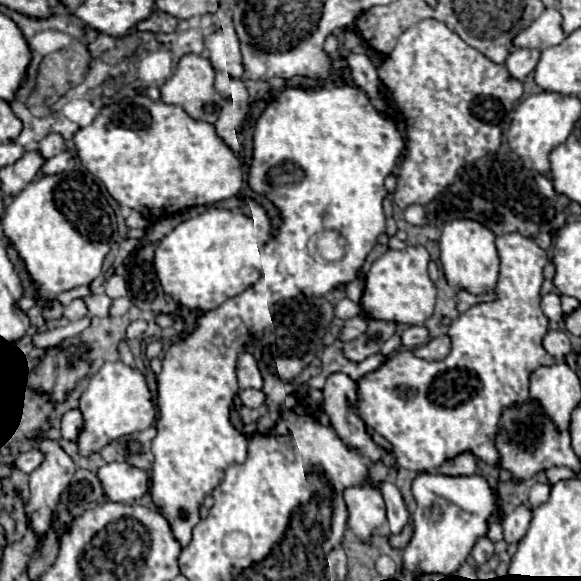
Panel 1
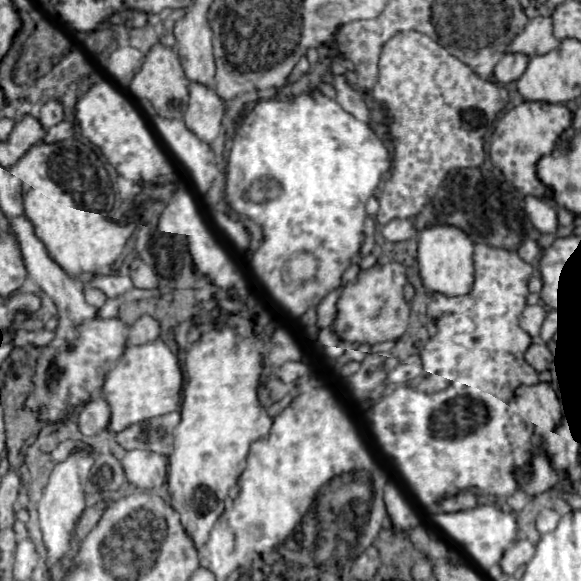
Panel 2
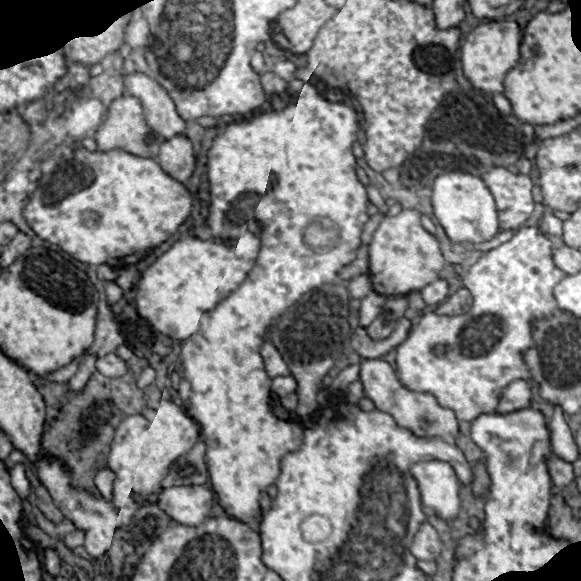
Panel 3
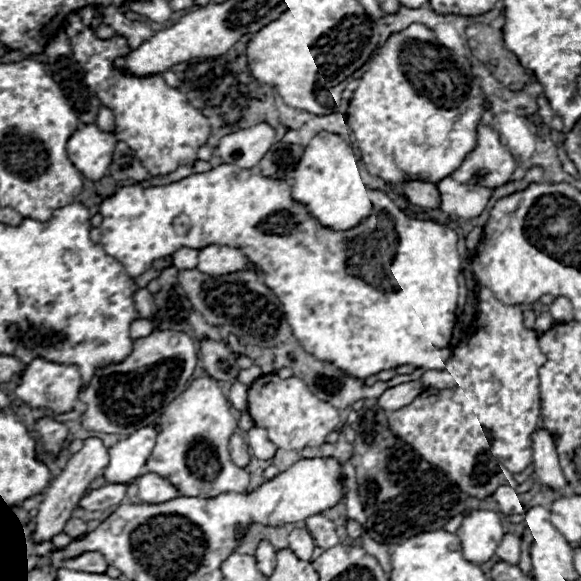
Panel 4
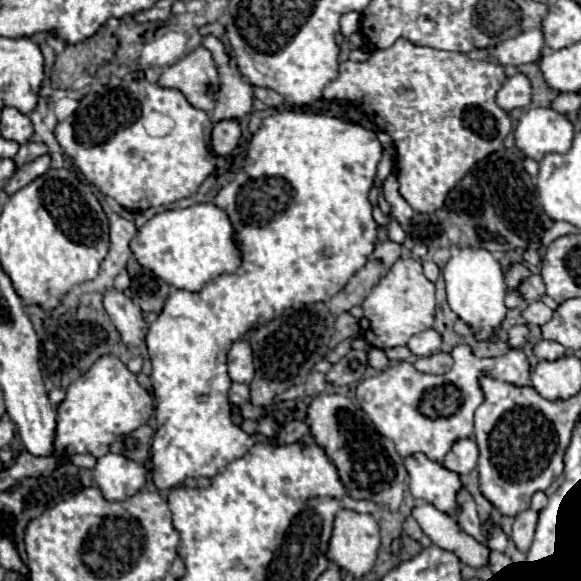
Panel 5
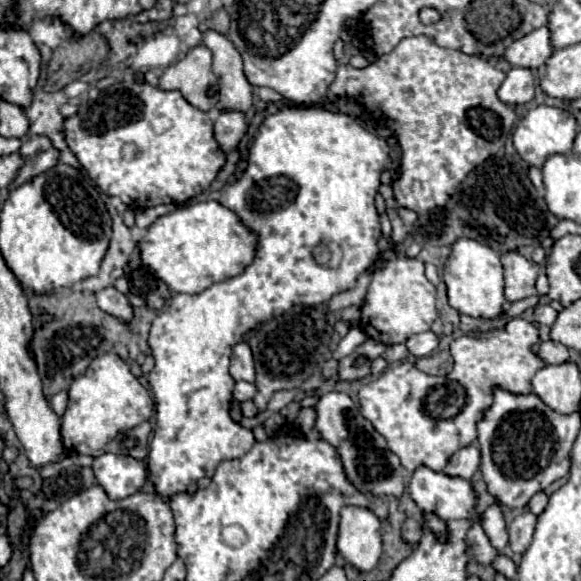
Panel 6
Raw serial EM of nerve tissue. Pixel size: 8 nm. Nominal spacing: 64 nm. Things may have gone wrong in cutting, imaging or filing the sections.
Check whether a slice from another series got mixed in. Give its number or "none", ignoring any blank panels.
none

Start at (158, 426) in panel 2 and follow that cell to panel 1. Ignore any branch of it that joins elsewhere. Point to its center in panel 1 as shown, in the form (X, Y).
(137, 450)

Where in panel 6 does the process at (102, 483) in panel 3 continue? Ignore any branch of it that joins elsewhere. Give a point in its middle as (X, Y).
(59, 403)

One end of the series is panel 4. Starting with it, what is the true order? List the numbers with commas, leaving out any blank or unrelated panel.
4, 5, 6, 3, 1, 2

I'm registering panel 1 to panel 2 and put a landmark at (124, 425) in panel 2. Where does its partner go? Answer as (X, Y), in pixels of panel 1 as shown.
(105, 438)

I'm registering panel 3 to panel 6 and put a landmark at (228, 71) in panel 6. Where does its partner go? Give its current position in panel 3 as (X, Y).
(159, 112)

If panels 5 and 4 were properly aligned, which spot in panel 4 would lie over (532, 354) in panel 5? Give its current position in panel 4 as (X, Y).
(258, 549)

